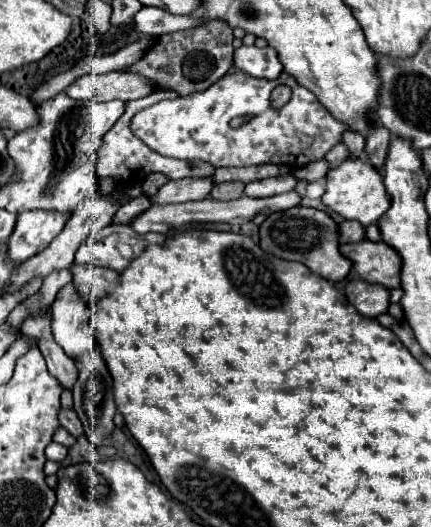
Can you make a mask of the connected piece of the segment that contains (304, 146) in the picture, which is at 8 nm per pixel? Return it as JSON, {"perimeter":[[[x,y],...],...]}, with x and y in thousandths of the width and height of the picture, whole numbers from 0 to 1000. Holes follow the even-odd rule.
{"perimeter":[[[550,133],[522,140],[471,175],[378,190],[327,209],[309,224],[304,247],[360,288],[411,304],[466,304],[499,319],[606,311],[703,319],[722,307],[749,304],[777,273],[791,273],[796,250],[805,250],[810,239],[773,224],[731,178],[694,163],[666,137],[638,152],[615,152]],[[643,159],[680,167],[675,190],[652,205],[629,201],[629,171]],[[550,220],[573,220],[578,228],[559,239],[536,239],[536,228]]]}

